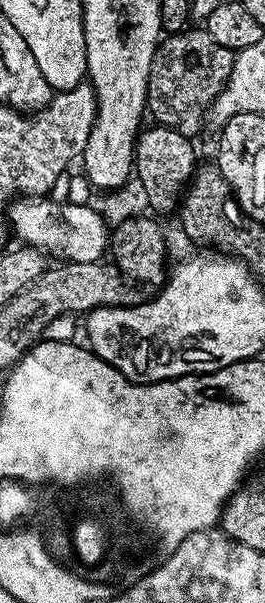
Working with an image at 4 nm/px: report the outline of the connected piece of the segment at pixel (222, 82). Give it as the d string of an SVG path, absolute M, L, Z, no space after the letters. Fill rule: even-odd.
M187 27L180 33L171 33L169 35L163 36L158 42L158 49L154 53L154 58L152 59L152 67L148 71L148 87L146 88L146 107L149 116L154 116L153 120L159 125L167 125L170 129L175 129L180 131L185 137L193 138L194 133L198 133L201 129L204 129L204 122L207 120L207 113L210 109L210 105L217 96L220 95L223 87L228 83L229 76L232 75L233 63L235 59L235 50L229 49L228 47L220 47L220 43L216 43L216 39L212 39L212 35L208 35L205 28L198 27Z

